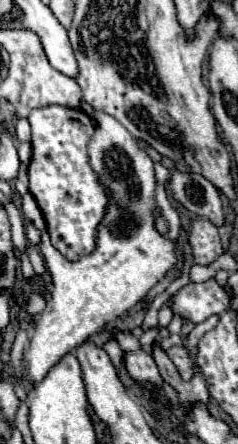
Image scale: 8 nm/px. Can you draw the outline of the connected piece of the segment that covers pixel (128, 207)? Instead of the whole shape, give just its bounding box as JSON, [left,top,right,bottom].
[23,111,179,385]

